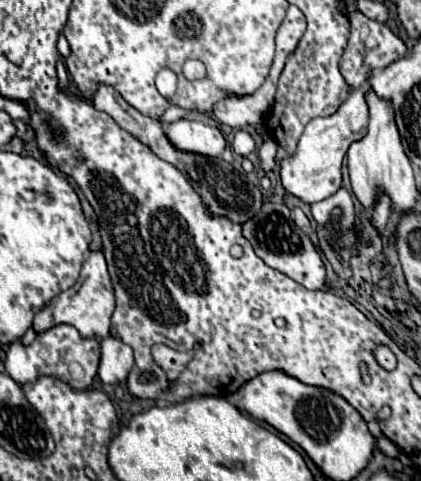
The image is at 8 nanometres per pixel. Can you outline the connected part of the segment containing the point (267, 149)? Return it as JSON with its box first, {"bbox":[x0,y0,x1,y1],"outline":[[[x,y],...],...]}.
{"bbox":[258,139,276,171],"outline":[[[272,139],[264,141],[264,145],[258,147],[258,157],[262,161],[264,171],[270,171],[274,167],[274,155],[276,155],[276,143]]]}

